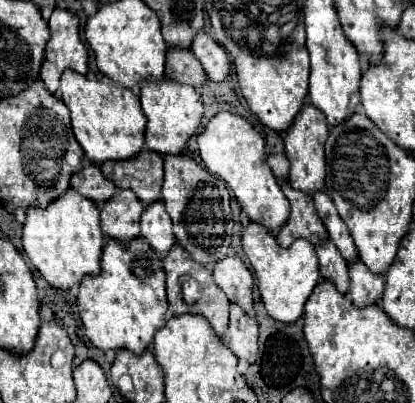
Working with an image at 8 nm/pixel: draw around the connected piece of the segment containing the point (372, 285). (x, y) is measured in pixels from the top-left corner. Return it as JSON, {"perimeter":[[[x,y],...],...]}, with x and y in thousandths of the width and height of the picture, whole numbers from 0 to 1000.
{"perimeter":[[[872,648],[843,658],[843,697],[848,702],[843,702],[839,737],[853,752],[853,762],[872,767],[882,757],[916,747],[925,722],[925,687],[892,677]]]}

